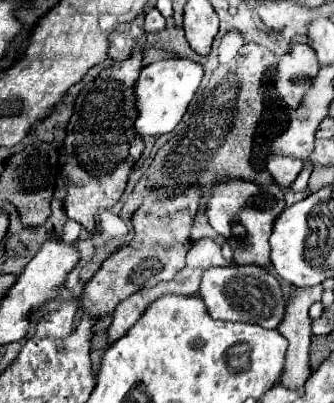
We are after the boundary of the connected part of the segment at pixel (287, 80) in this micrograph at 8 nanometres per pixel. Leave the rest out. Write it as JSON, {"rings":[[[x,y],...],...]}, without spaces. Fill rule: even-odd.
{"rings":[[[294,45],[290,53],[280,59],[274,75],[274,87],[288,109],[296,109],[296,105],[300,105],[300,97],[304,95],[308,81],[316,75],[316,69],[318,59],[310,45]]]}

